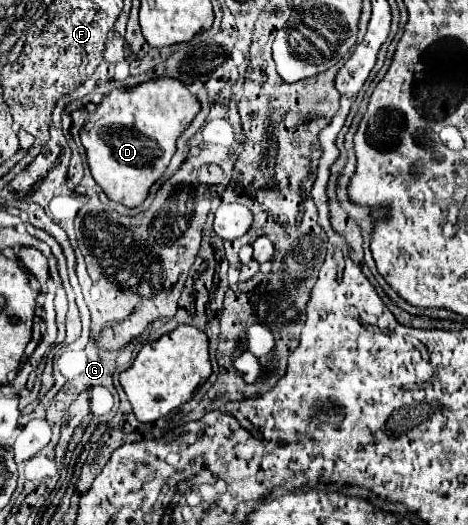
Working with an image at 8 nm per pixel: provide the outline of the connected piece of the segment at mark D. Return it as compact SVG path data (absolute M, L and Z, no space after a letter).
M172 77L152 79L130 89L114 89L104 95L80 129L80 141L86 149L90 173L108 199L138 207L148 197L152 183L166 171L176 151L176 139L198 111L196 95Z

